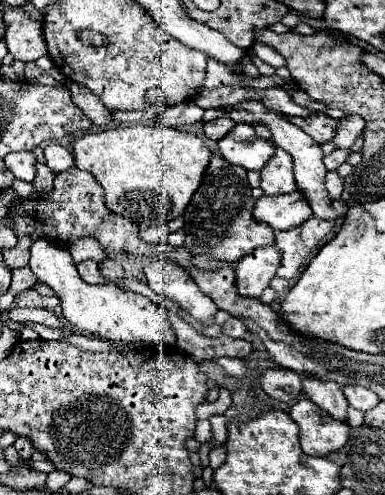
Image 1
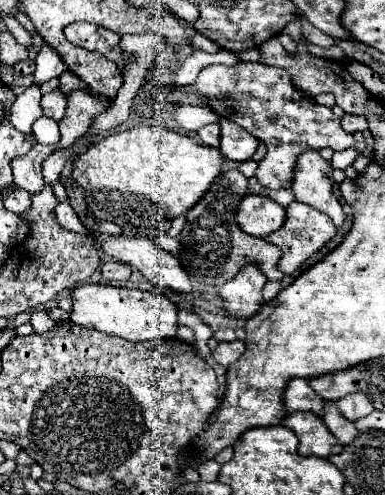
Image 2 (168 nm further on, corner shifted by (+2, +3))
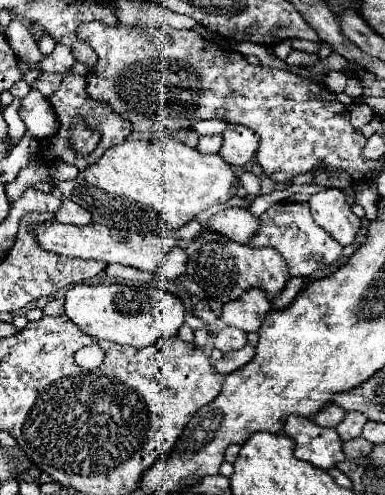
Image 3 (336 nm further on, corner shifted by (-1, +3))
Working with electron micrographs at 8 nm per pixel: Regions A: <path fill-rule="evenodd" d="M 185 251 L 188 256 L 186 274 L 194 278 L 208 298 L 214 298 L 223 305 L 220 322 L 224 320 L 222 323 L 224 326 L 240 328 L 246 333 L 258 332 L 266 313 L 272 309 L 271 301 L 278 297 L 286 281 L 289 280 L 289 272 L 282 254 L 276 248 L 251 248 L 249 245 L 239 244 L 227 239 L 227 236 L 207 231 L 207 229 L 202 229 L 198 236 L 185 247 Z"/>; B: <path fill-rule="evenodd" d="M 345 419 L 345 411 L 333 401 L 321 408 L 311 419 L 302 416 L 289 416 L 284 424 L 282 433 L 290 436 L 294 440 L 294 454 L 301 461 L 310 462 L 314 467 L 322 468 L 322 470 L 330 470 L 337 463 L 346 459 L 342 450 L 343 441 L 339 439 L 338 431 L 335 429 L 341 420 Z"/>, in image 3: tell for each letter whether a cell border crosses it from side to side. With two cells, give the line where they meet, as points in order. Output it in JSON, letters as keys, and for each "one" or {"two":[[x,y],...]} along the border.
{"A":{"two":[[270,301],[261,289],[251,287],[237,298],[222,304]]},"B":{"two":[[311,419],[322,426],[334,428]]}}

